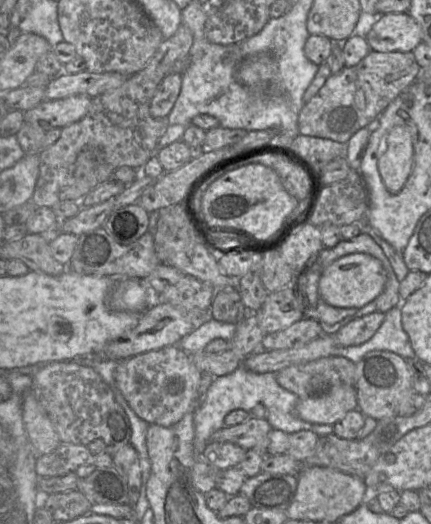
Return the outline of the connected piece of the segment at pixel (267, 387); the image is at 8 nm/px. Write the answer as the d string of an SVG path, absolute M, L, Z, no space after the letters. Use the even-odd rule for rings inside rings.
M242 364L232 373L214 377L205 395L200 398L200 404L194 411L194 455L196 460L202 458L206 445L212 435L225 427L225 417L231 411L245 410L251 413L252 409L262 404L267 409L267 421L272 429L293 434L302 430L310 430L319 437L333 433L333 425L314 424L300 419L296 415L295 406L300 398L281 387L277 381L276 373L256 373L246 369Z

